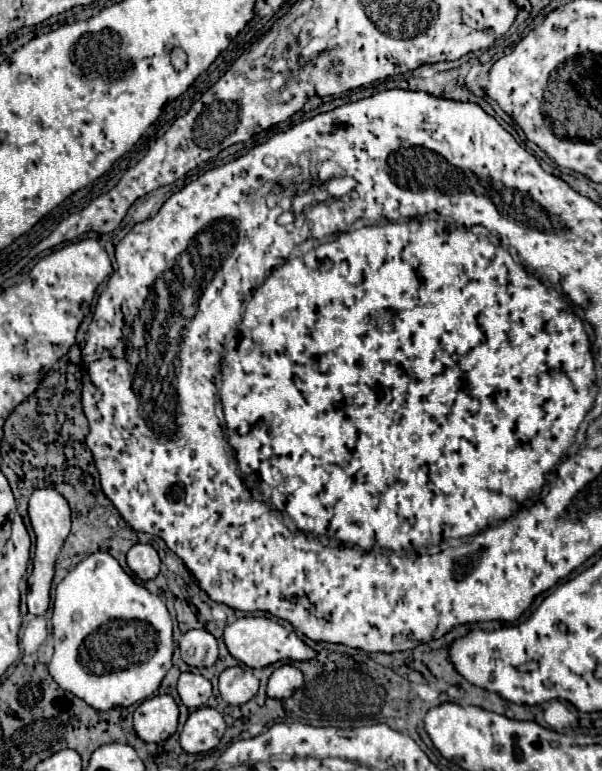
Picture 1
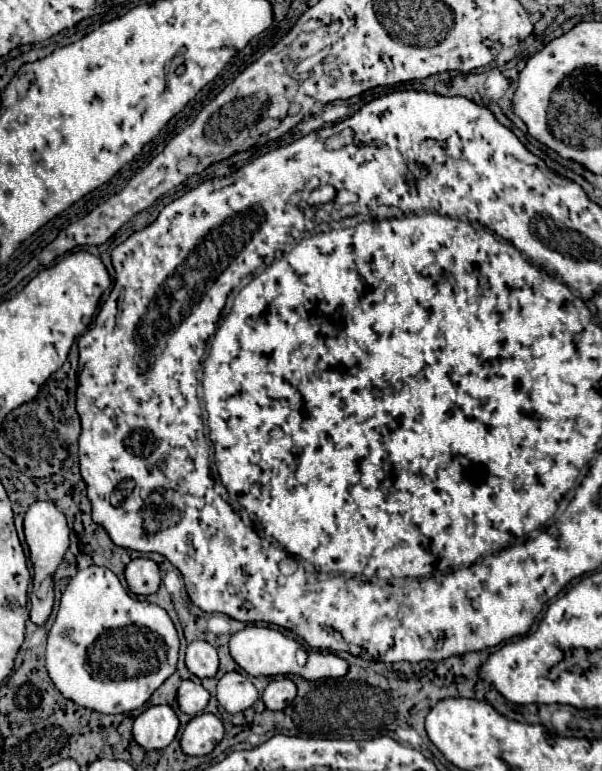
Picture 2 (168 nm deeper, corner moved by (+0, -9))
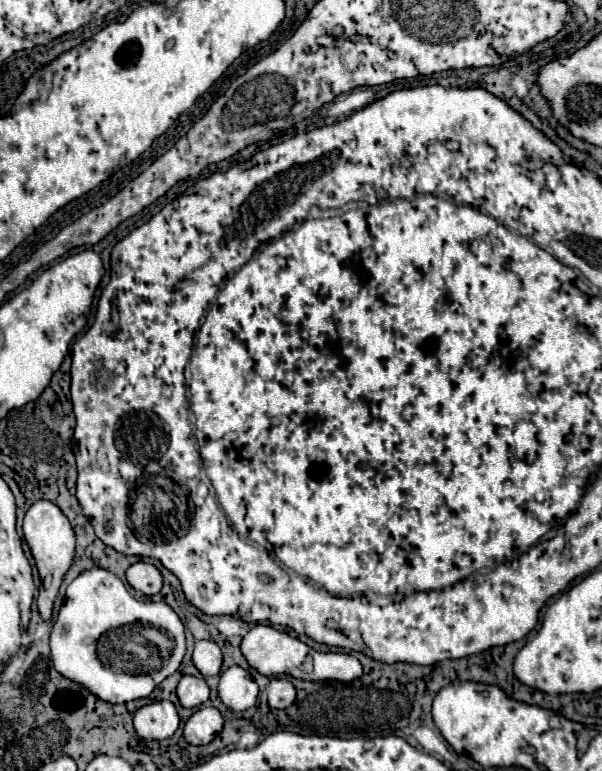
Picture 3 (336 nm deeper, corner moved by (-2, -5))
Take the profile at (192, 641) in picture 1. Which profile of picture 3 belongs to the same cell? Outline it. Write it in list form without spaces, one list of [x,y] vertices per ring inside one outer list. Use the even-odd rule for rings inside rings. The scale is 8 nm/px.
[[[196,641],[192,661],[196,669],[206,677],[206,675],[218,675],[220,665],[222,665],[222,653],[220,647],[214,641]]]

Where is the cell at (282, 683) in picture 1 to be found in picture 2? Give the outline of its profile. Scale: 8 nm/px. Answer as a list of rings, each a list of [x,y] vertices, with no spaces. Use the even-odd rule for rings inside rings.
[[[276,679],[276,681],[270,681],[268,687],[264,689],[262,693],[262,701],[268,709],[272,711],[280,711],[280,709],[286,709],[292,699],[296,697],[296,685],[290,681],[290,679]]]

